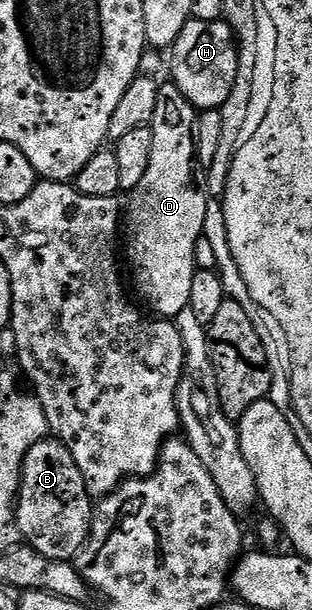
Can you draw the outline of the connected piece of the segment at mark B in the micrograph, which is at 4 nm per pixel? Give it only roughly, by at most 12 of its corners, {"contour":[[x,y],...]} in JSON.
{"contour":[[37,442],[22,465],[25,545],[70,562],[90,534],[92,495],[72,452]]}

